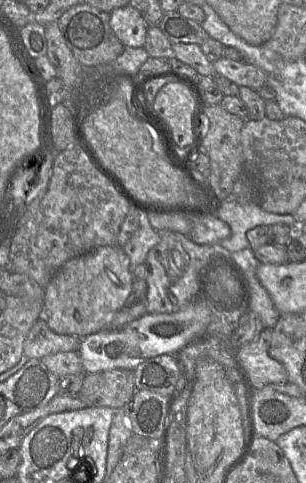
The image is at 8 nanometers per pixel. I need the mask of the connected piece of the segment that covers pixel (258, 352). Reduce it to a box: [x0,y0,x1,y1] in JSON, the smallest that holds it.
[233,328,288,389]

